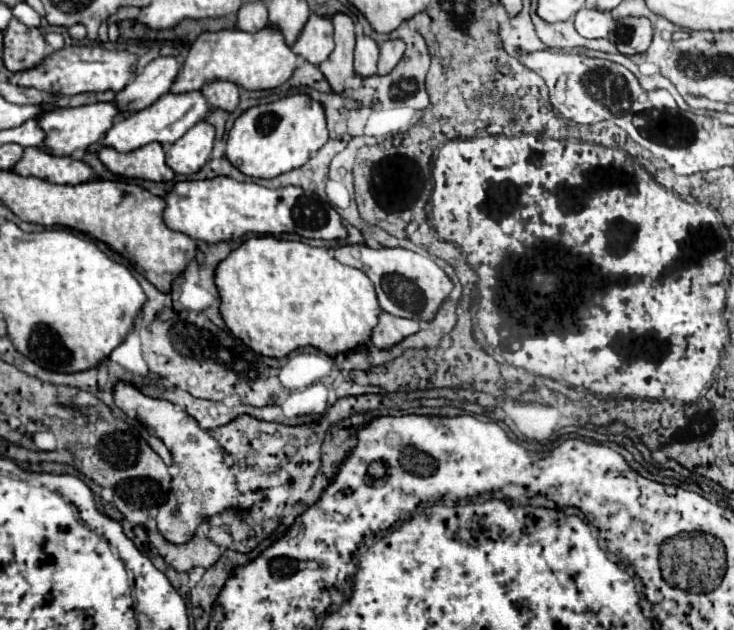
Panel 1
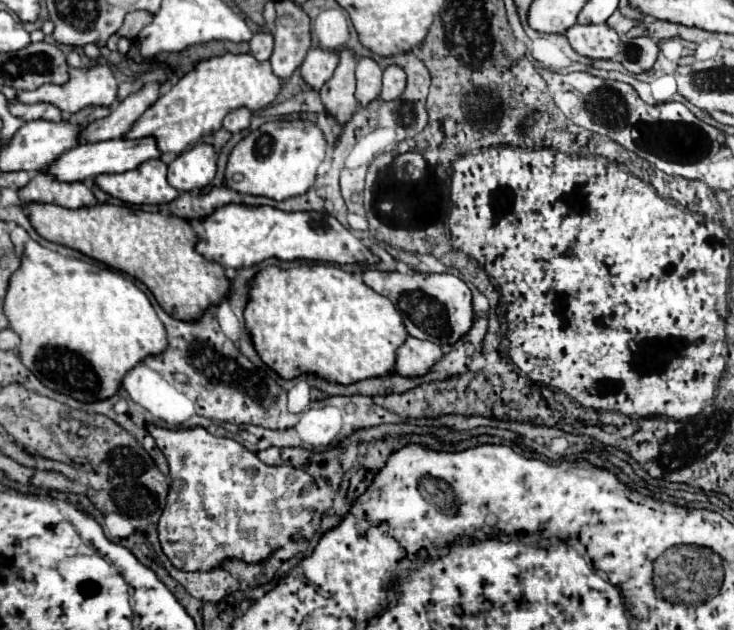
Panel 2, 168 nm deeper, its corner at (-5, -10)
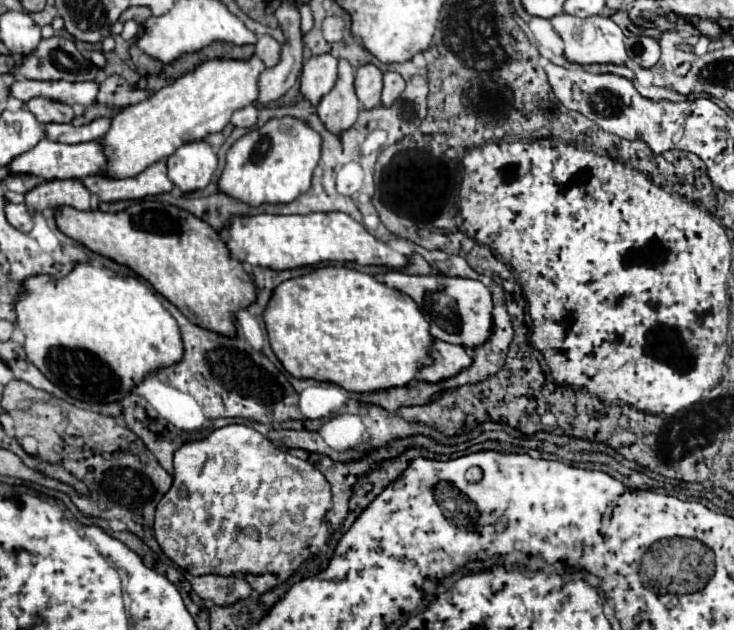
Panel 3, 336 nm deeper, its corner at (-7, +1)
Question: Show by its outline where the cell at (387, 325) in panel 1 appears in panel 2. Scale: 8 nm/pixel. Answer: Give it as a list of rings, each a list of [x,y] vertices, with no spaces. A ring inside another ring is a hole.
[[[409,337],[397,353],[395,371],[403,377],[423,377],[441,359],[443,359],[443,351],[439,345]]]

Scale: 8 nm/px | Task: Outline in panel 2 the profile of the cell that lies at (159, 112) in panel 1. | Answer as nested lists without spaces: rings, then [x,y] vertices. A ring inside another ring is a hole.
[[[143,137],[143,139],[111,139],[111,141],[99,141],[99,143],[89,143],[89,145],[75,145],[73,149],[65,151],[61,157],[57,157],[45,173],[53,175],[57,181],[63,183],[73,183],[73,181],[87,181],[97,177],[99,173],[125,173],[131,169],[137,169],[141,163],[149,159],[157,159],[159,151],[153,141],[153,137]]]

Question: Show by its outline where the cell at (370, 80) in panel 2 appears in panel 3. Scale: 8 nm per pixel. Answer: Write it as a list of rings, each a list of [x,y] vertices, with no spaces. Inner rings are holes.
[[[363,64],[355,72],[355,92],[363,108],[375,108],[381,104],[383,72],[373,64]]]

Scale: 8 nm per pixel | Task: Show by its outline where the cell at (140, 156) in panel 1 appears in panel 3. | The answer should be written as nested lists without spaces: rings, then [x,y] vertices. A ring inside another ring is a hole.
[[[163,160],[147,166],[133,178],[111,178],[105,174],[91,174],[83,178],[83,184],[99,196],[99,200],[141,200],[145,196],[157,196],[173,190],[173,182],[167,176],[167,164]]]

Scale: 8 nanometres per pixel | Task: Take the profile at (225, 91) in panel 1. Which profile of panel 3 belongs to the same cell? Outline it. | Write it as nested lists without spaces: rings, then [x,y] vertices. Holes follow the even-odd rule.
[[[251,104],[251,106],[245,106],[243,110],[237,110],[231,116],[231,124],[241,128],[253,128],[257,124],[257,108]]]

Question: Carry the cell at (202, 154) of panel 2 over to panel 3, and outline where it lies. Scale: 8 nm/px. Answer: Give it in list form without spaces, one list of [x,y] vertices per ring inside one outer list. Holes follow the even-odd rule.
[[[195,140],[179,146],[167,158],[169,178],[183,192],[201,190],[211,182],[217,168],[217,156],[205,140]]]

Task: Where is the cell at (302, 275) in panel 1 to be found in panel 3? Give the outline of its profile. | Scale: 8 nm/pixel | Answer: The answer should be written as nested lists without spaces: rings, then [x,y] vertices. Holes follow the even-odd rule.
[[[347,266],[309,268],[303,276],[283,280],[275,286],[263,320],[275,356],[295,378],[333,382],[351,392],[373,392],[405,386],[417,378],[423,364],[431,364],[429,346],[433,338],[429,334],[429,322],[423,318],[417,304],[407,298],[407,294],[387,288],[375,276]]]

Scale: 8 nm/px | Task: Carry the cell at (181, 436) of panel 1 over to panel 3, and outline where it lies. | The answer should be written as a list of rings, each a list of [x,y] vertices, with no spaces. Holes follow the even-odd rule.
[[[229,424],[223,428],[213,430],[207,438],[187,442],[181,448],[175,450],[175,470],[173,470],[173,486],[169,492],[161,498],[157,512],[155,512],[155,538],[163,552],[181,568],[185,568],[193,576],[201,574],[221,574],[221,576],[231,576],[231,574],[277,574],[283,566],[287,566],[297,554],[303,552],[303,548],[309,546],[321,546],[321,542],[327,540],[327,524],[325,524],[325,512],[331,508],[331,486],[327,478],[307,460],[301,460],[297,456],[291,456],[277,446],[273,446],[271,440],[267,440],[263,434],[253,430],[251,426],[245,424]]]

